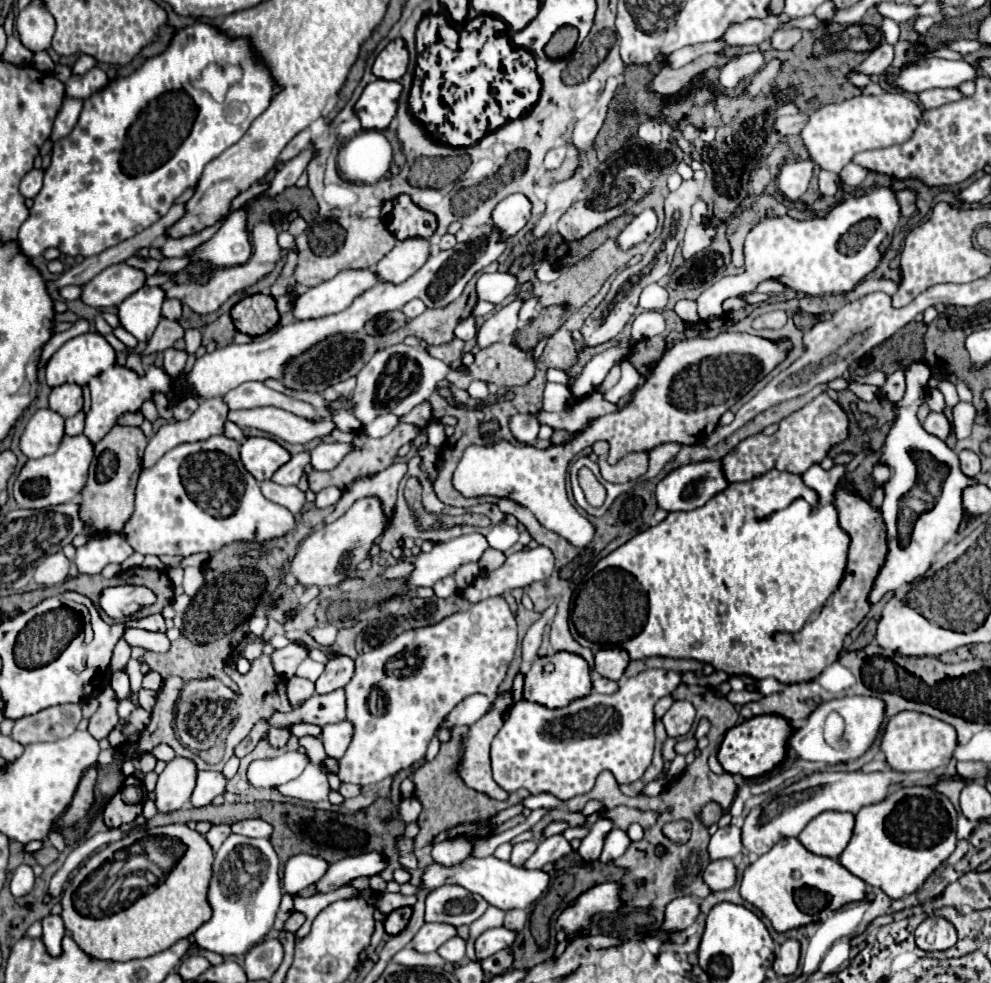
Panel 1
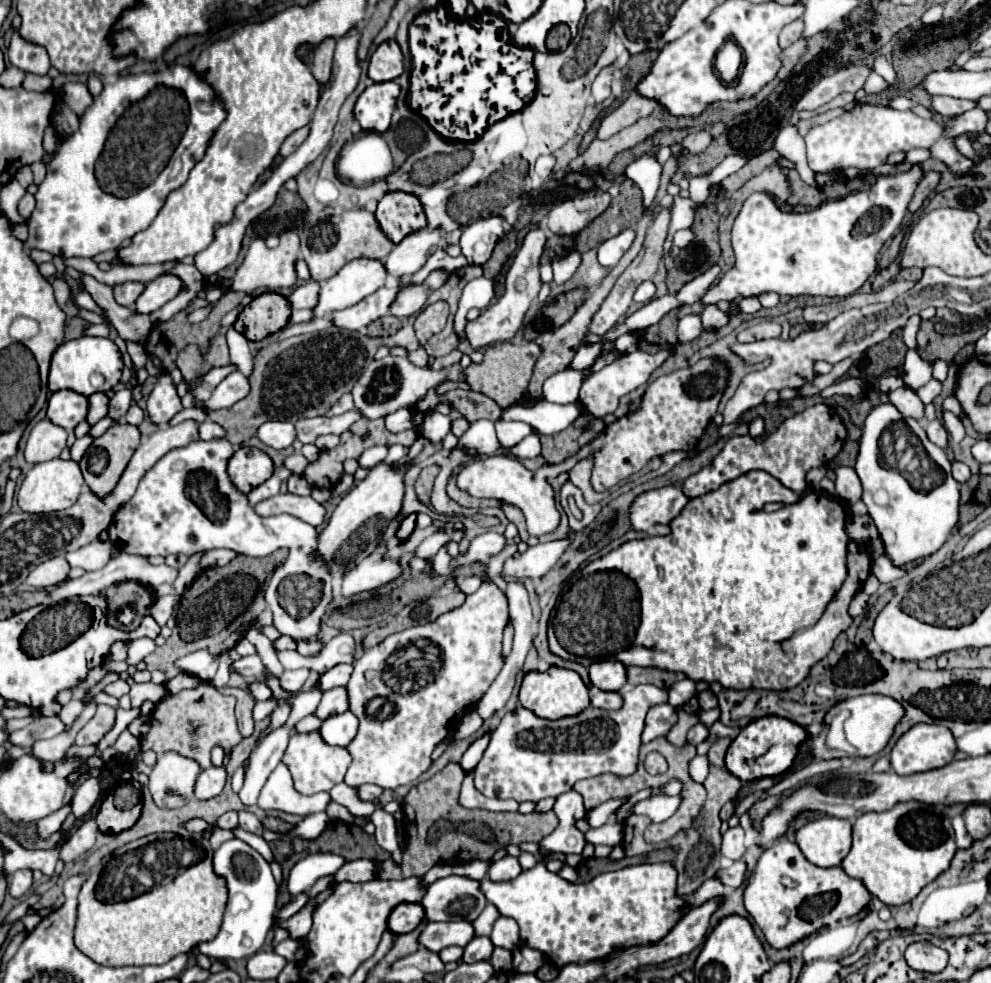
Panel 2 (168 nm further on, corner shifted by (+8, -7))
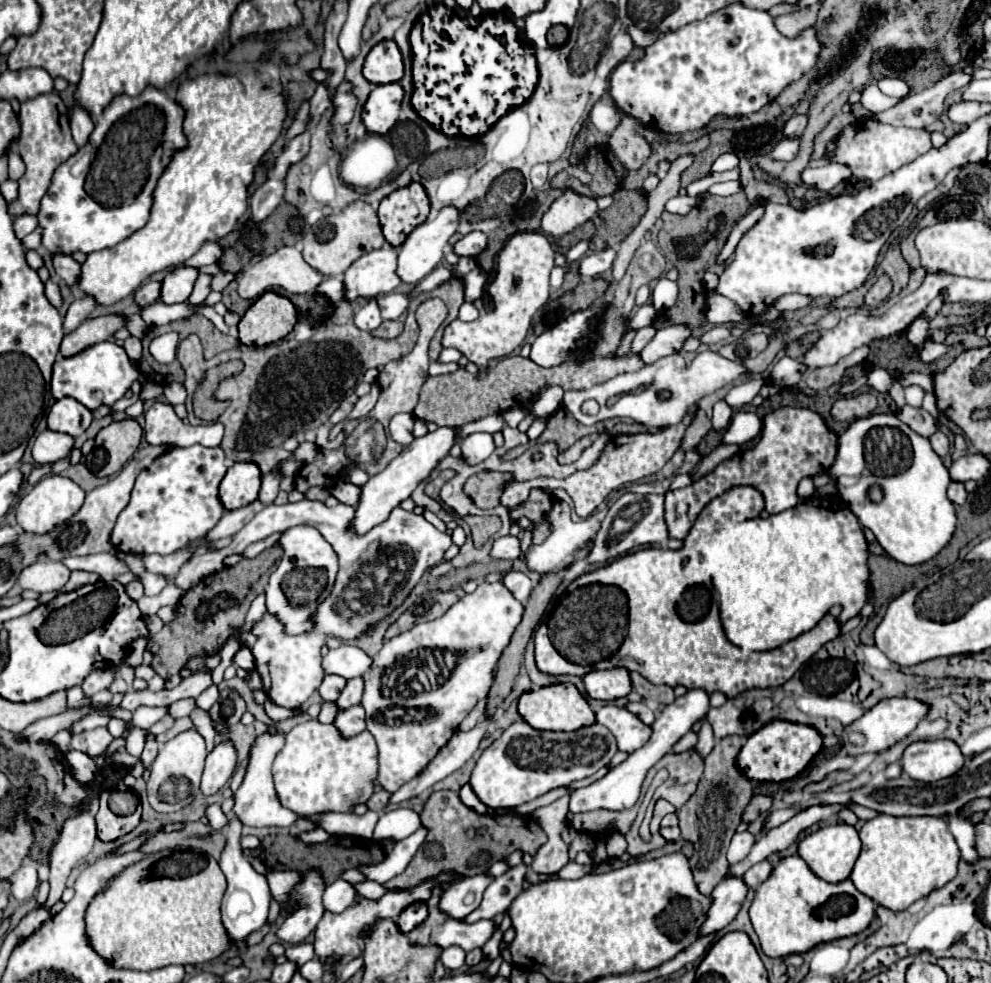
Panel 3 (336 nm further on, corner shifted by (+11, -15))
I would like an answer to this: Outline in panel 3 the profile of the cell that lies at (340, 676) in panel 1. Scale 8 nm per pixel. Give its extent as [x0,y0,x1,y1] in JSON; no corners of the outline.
[319,675,345,701]

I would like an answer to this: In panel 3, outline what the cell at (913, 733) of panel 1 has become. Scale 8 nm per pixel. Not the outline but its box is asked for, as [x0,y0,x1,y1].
[901,739,965,783]

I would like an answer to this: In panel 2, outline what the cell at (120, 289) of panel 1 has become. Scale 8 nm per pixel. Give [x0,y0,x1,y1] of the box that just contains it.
[114,281,144,307]

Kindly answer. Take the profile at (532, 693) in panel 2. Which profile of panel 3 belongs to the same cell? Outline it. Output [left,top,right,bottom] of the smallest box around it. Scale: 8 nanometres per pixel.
[519,683,595,731]

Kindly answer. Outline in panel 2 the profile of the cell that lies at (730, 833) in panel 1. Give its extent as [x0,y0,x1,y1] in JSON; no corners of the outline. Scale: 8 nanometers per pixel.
[720,827,746,859]

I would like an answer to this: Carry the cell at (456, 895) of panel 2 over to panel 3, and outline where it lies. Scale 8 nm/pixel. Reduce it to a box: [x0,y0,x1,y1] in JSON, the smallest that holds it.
[439,873,493,919]

